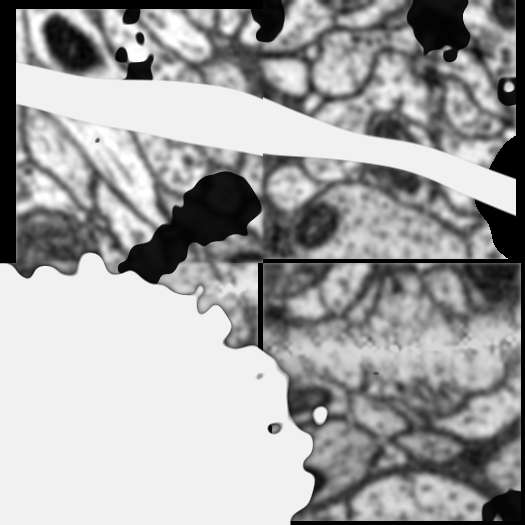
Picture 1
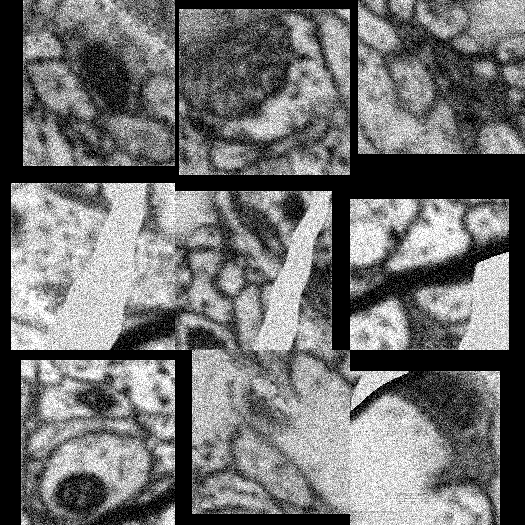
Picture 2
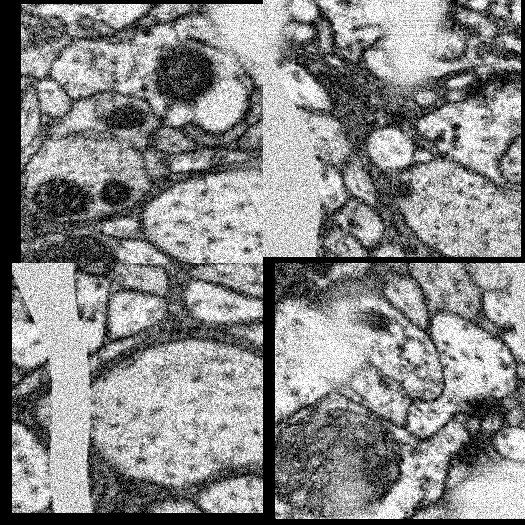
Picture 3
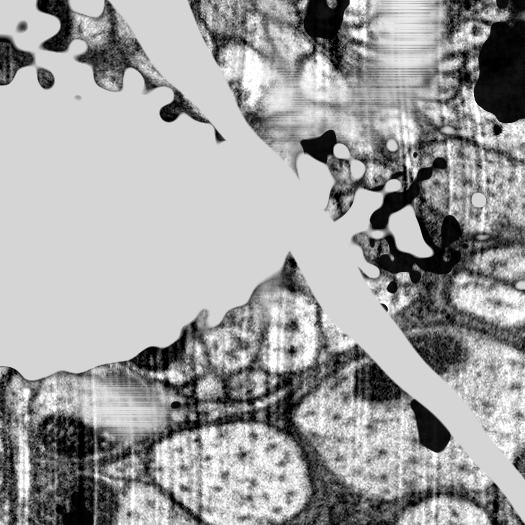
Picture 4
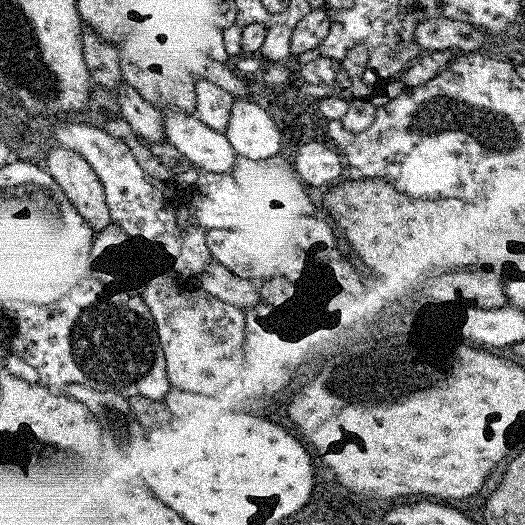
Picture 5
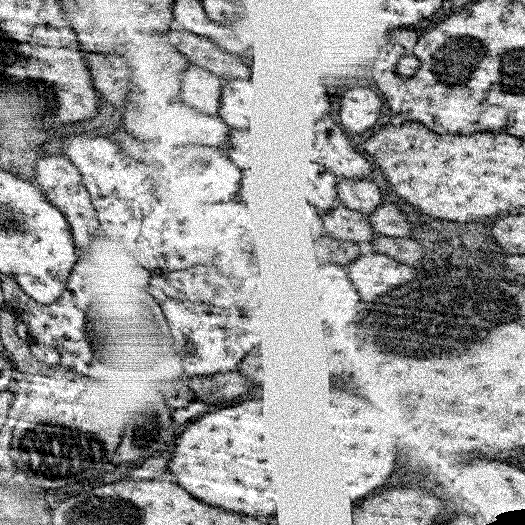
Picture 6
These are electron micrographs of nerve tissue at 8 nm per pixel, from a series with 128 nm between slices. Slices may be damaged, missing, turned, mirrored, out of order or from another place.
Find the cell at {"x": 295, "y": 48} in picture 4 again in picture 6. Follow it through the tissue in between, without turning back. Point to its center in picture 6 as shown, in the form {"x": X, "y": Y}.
{"x": 200, "y": 90}

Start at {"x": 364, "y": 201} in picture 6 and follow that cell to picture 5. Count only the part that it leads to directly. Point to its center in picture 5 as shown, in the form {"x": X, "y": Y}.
{"x": 309, "y": 234}

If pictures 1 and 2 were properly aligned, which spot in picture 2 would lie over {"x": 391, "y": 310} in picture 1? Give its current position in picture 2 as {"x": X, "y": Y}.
{"x": 344, "y": 123}

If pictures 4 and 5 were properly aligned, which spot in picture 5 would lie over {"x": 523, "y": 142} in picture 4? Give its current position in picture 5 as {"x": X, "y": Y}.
{"x": 437, "y": 175}

